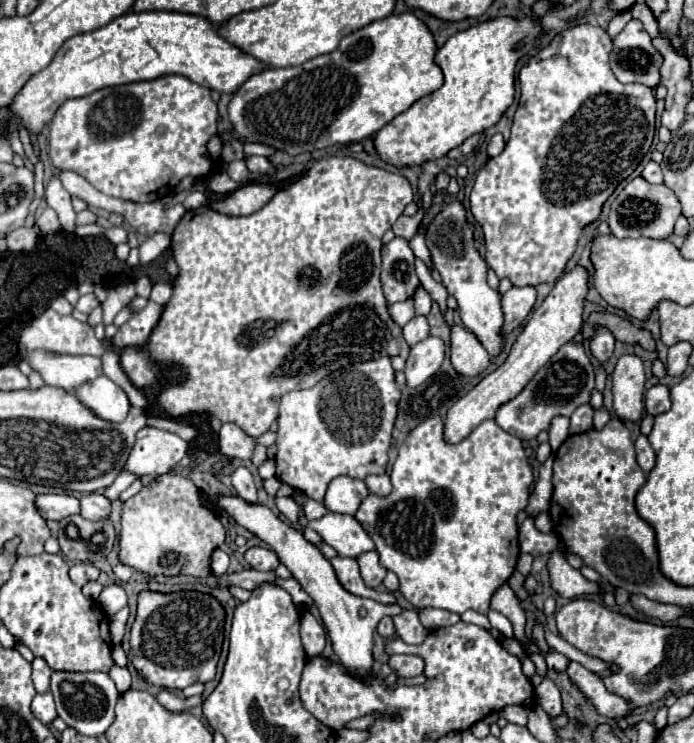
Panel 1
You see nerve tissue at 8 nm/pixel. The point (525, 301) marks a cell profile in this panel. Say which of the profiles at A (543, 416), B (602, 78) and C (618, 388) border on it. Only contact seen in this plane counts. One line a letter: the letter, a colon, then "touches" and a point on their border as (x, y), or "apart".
A: apart
B: touches (524, 285)
C: apart

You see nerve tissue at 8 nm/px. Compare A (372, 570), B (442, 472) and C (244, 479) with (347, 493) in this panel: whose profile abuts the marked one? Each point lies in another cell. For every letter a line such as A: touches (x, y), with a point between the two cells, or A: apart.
A: apart
B: touches (361, 504)
C: apart

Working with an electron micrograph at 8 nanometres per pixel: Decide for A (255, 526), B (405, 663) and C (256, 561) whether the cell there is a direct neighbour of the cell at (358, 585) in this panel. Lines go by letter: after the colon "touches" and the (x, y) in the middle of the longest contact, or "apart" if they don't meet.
A: touches (354, 593)
B: apart
C: apart

